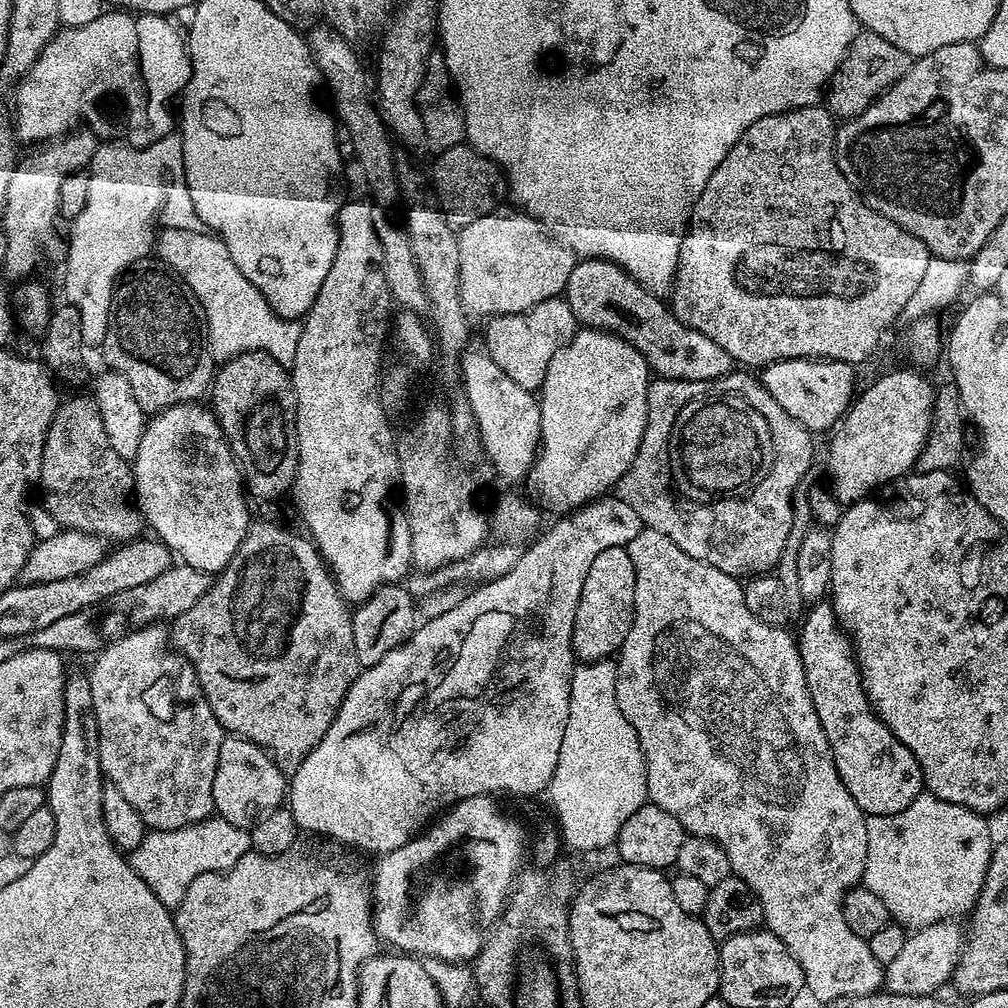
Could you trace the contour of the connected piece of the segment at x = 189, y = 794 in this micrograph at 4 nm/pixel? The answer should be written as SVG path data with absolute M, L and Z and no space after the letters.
M163 623L146 624L133 627L125 631L117 640L112 640L103 645L95 653L92 668L90 667L90 691L94 694L94 718L98 722L98 750L100 751L100 768L104 772L107 783L111 787L122 790L122 795L142 814L145 825L149 829L176 830L182 826L197 824L200 820L207 820L213 815L214 809L214 770L218 766L218 750L222 750L225 738L223 726L214 718L214 710L210 710L210 702L206 702L206 694L202 694L202 686L198 682L196 672L191 664L179 652L169 647L170 632Z

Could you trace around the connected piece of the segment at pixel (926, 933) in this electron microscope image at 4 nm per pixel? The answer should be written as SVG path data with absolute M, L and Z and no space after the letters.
M951 920L917 928L909 935L906 946L884 968L883 987L903 996L935 996L944 983L953 979L956 963L960 961L960 950L966 939L961 925Z

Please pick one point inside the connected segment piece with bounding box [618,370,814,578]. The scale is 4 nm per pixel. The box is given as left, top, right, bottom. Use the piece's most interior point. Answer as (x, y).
(741, 539)

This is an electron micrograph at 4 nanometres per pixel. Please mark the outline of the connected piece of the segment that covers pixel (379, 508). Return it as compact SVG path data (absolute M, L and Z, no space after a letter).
M345 199L340 206L340 212L336 216L336 231L338 233L338 246L334 254L334 262L330 262L330 270L326 270L326 278L322 281L322 290L318 290L318 298L310 306L307 316L303 317L301 337L298 338L298 350L295 351L294 362L290 367L292 385L296 395L296 437L298 438L298 466L296 467L296 481L292 484L291 499L296 499L296 508L304 519L307 535L314 541L319 553L324 557L328 565L340 595L348 601L349 605L358 606L374 590L378 590L383 584L394 584L403 581L408 568L412 563L412 535L408 525L408 517L404 515L401 501L398 499L400 483L400 459L396 442L397 433L392 433L388 425L389 413L384 411L384 402L380 398L380 381L382 379L382 367L380 359L386 352L386 341L390 336L390 317L394 312L392 292L388 289L386 274L382 270L382 242L376 233L378 217L377 205L371 199L348 200Z

